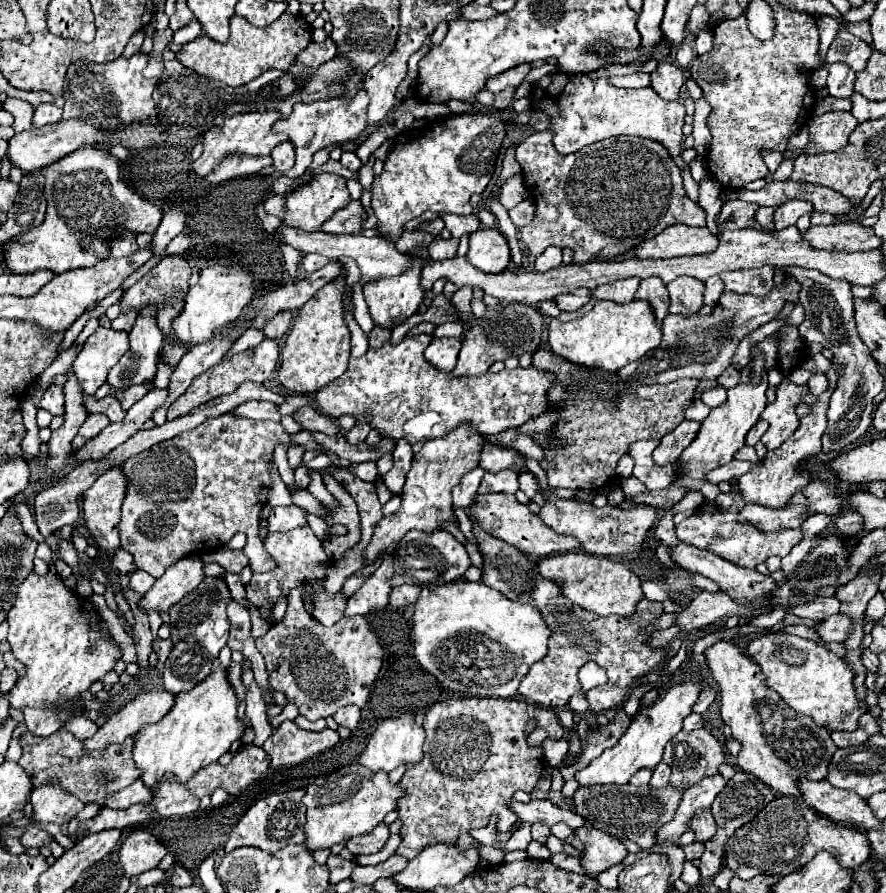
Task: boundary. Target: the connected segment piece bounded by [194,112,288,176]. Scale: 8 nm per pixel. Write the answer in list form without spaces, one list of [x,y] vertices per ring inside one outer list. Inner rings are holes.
[[[246,112],[246,114],[238,114],[238,116],[228,116],[222,126],[214,126],[204,134],[204,152],[194,162],[194,174],[196,176],[210,174],[214,170],[214,166],[224,156],[234,154],[234,152],[254,154],[254,156],[268,156],[276,144],[288,140],[288,136],[272,132],[272,126],[278,118],[280,118],[278,112]]]

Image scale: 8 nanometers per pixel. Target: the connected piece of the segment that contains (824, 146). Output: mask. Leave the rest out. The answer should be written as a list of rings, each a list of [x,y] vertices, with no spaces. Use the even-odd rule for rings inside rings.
[[[826,112],[822,116],[814,116],[808,126],[810,142],[806,152],[822,154],[836,152],[848,144],[852,130],[856,128],[856,120],[850,112]]]

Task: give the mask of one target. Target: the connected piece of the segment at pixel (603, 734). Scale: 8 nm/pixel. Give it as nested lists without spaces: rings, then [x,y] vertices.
[[[618,708],[614,720],[610,720],[606,726],[598,726],[596,730],[590,732],[590,736],[588,736],[588,740],[586,740],[586,746],[582,748],[582,752],[578,754],[578,758],[572,760],[570,764],[568,764],[568,762],[562,764],[560,772],[562,772],[564,780],[566,780],[562,792],[564,792],[568,798],[572,798],[572,794],[574,794],[576,788],[578,788],[578,782],[576,782],[574,774],[576,774],[578,770],[586,768],[586,766],[590,764],[590,760],[598,758],[606,748],[616,746],[618,738],[628,730],[628,724],[630,724],[630,716],[624,712],[624,708]]]

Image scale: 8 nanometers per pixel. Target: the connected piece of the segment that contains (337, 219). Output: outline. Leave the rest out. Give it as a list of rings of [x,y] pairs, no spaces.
[[[350,202],[346,208],[338,210],[330,220],[326,220],[326,224],[322,224],[322,230],[328,234],[360,234],[364,224],[362,212],[362,202]]]

